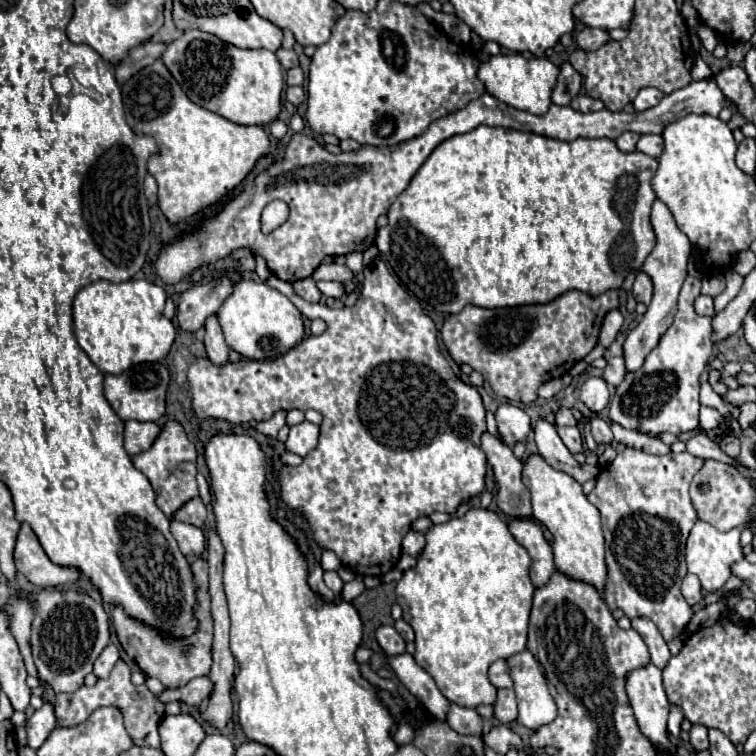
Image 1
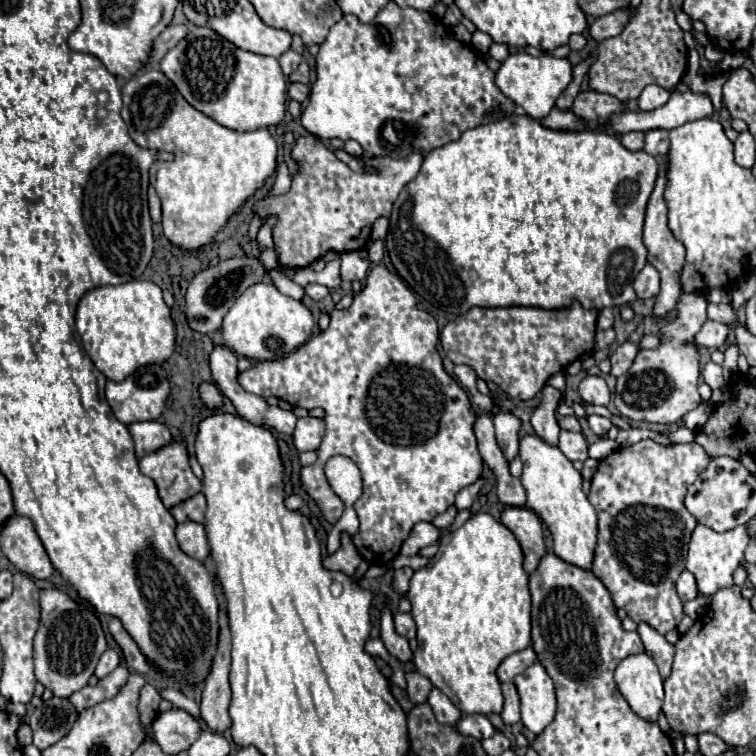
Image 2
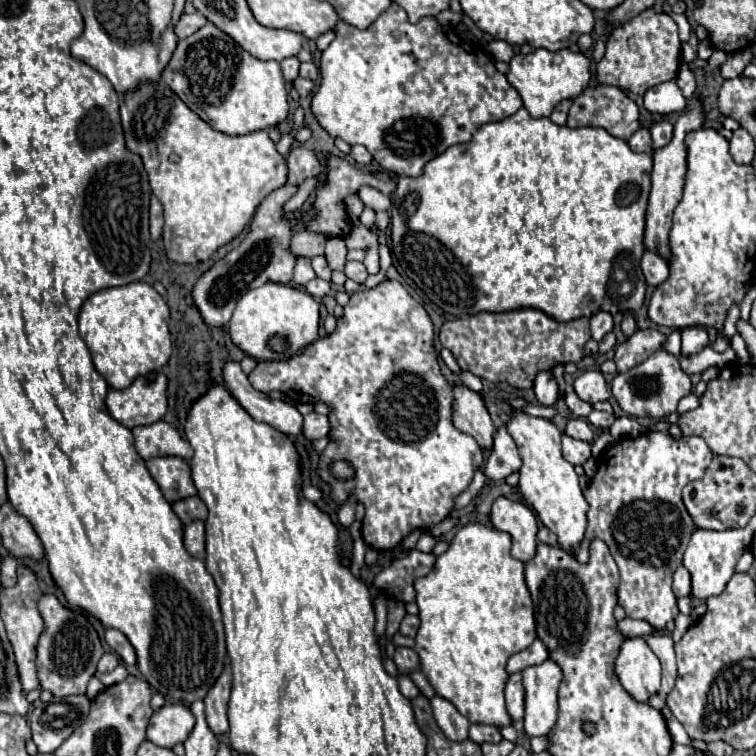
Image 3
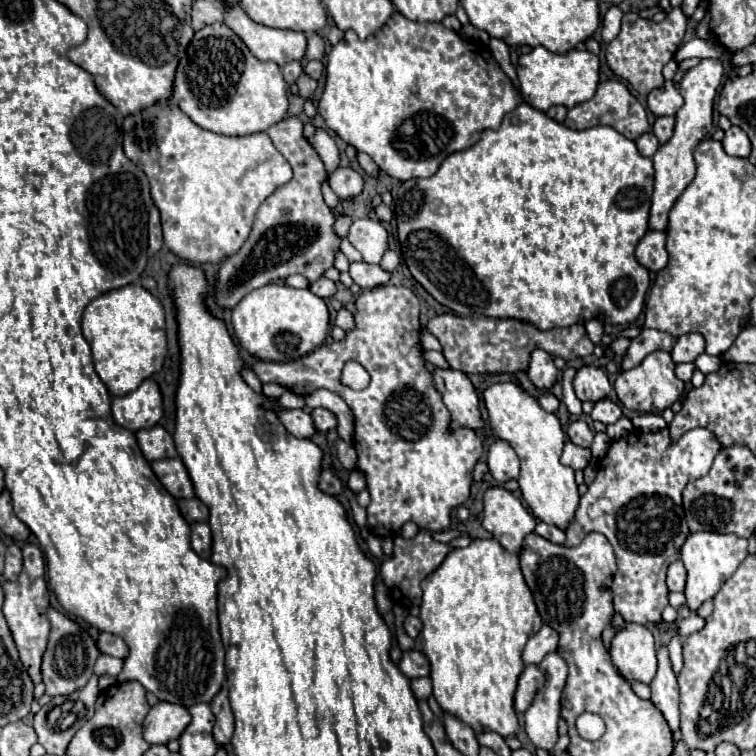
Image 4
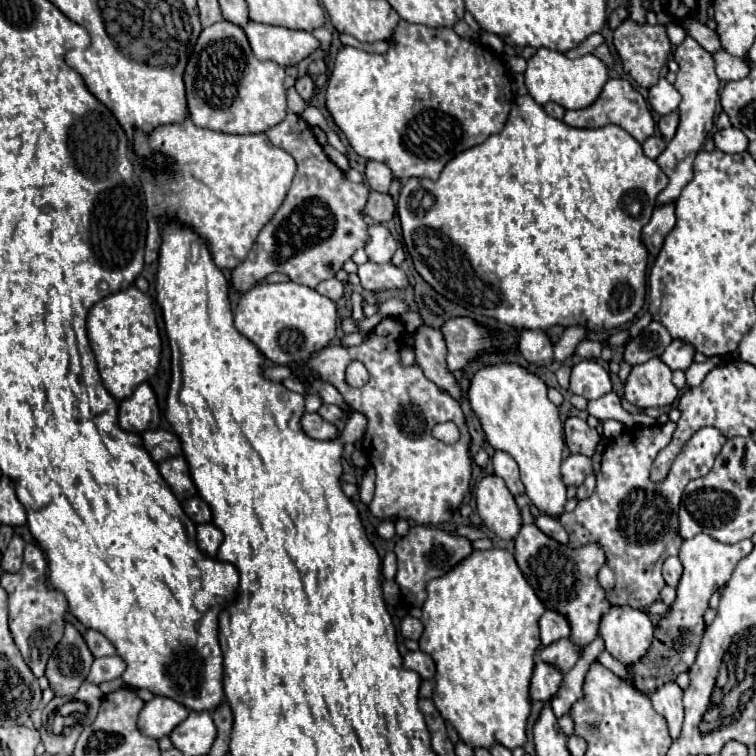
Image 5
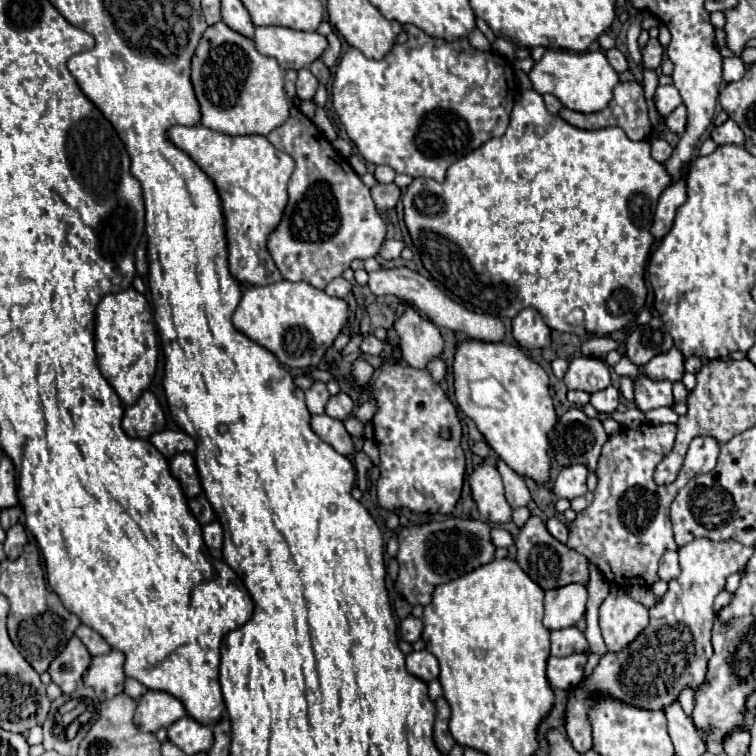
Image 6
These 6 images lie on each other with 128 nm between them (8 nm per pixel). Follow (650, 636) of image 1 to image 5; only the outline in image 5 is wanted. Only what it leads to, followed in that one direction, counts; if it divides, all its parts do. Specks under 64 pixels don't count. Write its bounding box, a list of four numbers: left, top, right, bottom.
[650,682,684,740]

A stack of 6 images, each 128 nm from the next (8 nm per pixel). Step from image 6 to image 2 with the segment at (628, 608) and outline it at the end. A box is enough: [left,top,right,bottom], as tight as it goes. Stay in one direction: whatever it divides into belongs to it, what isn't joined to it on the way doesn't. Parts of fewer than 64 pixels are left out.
[616,654,664,722]

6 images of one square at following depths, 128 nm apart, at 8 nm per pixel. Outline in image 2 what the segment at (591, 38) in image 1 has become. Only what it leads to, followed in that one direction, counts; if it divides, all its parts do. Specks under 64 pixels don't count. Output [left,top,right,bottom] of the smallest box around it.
[588,8,630,42]

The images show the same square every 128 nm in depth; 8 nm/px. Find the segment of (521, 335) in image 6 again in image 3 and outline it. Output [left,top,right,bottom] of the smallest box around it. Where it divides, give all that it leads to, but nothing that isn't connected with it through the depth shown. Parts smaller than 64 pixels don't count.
[534,372,558,406]

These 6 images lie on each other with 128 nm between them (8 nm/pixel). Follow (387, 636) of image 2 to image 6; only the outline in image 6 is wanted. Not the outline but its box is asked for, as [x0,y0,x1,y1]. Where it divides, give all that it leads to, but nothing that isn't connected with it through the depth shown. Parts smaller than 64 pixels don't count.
[406,650,440,682]

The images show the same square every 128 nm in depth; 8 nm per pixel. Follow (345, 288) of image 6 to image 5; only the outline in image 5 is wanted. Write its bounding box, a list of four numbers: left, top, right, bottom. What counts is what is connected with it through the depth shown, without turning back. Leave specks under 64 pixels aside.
[316,278,344,302]

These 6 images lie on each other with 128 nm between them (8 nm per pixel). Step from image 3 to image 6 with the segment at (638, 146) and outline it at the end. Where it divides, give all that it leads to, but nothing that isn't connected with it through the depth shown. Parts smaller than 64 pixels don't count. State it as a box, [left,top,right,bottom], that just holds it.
[650,138,672,162]

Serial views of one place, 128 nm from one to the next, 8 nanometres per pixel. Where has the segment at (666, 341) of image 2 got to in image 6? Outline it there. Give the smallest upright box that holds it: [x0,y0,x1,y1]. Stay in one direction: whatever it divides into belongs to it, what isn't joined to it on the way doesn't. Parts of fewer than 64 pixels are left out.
[634,374,674,412]

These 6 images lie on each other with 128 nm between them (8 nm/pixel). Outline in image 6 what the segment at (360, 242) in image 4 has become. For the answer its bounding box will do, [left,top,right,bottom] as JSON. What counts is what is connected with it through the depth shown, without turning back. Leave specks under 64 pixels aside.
[378,238,405,260]

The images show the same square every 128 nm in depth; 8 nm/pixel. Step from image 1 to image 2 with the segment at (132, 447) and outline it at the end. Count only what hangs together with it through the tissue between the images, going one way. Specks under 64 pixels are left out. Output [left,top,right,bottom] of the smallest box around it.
[128,422,172,458]

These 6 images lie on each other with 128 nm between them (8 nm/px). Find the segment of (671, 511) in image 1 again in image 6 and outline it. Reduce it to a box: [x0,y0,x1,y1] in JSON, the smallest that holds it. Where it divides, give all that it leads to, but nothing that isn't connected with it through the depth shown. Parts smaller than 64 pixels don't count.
[566,422,720,588]

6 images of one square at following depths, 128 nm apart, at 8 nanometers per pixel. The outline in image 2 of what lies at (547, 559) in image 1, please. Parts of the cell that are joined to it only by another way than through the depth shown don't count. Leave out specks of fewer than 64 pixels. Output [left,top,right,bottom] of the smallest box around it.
[502,508,548,574]

